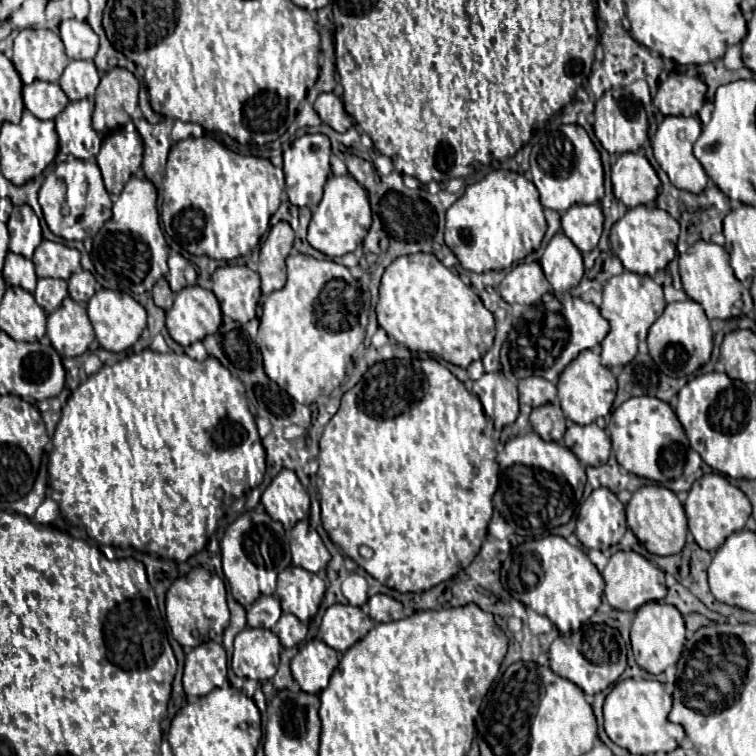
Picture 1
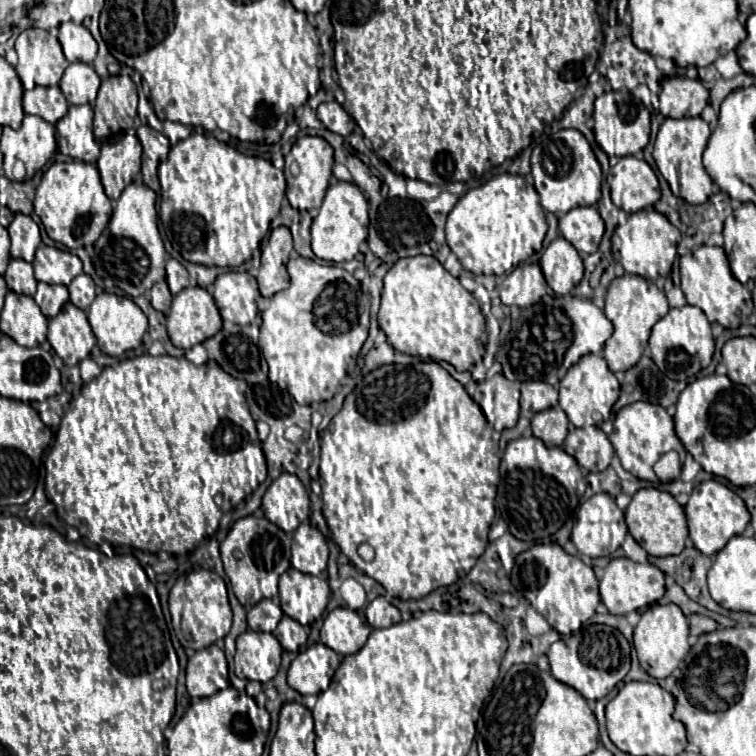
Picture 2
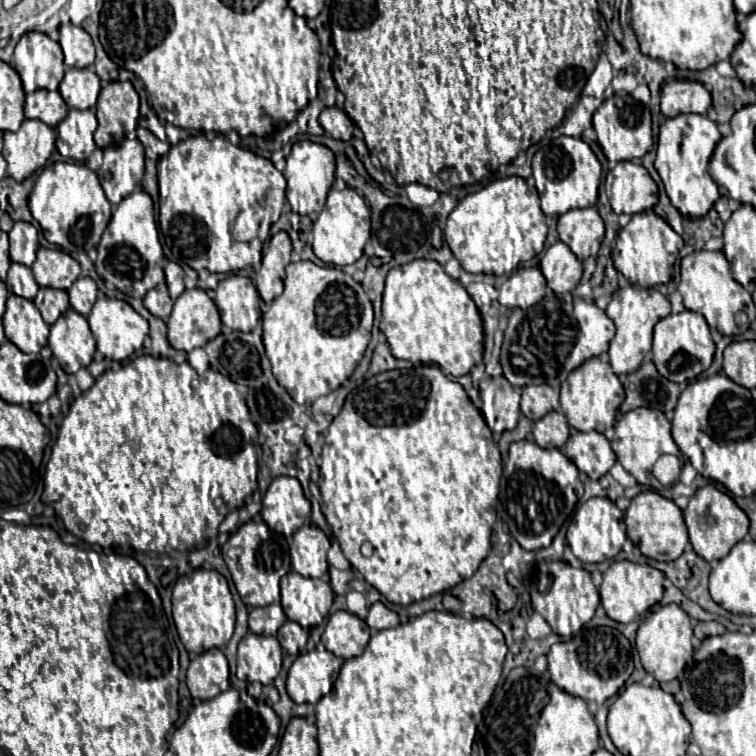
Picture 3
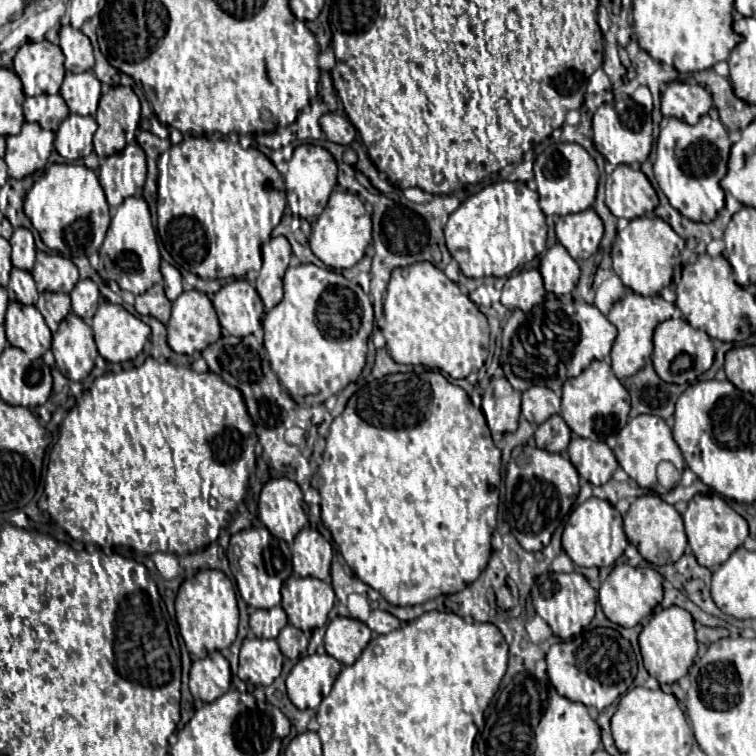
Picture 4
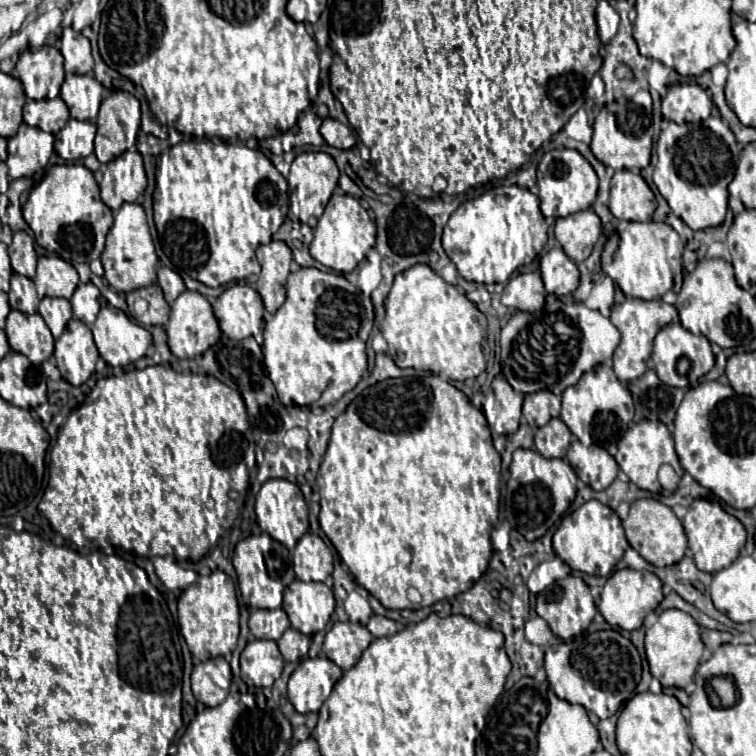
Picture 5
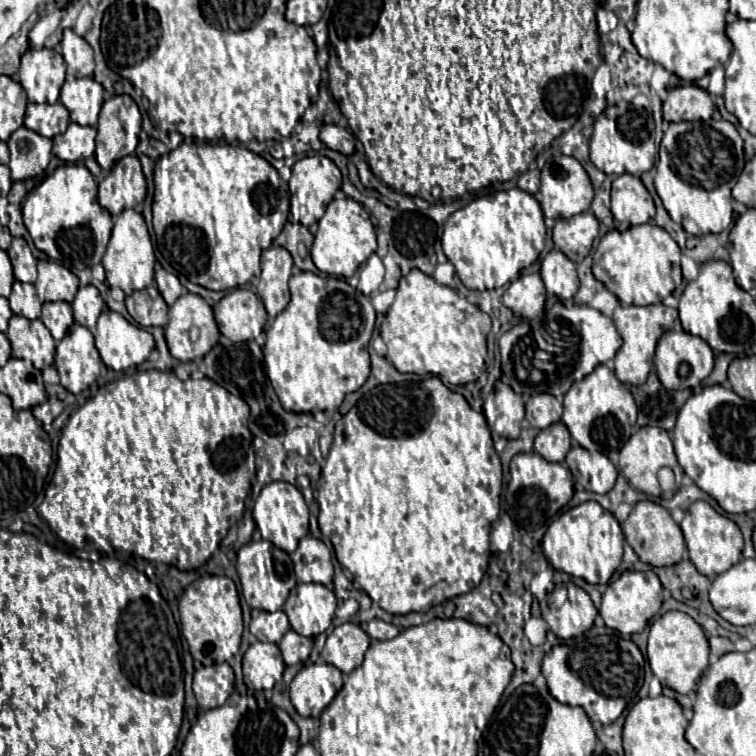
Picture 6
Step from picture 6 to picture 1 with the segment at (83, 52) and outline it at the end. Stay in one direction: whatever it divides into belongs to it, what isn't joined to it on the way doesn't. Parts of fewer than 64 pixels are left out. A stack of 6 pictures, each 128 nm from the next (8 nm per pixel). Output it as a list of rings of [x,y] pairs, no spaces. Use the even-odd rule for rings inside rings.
[[[64,20],[60,24],[60,38],[70,60],[92,60],[98,52],[98,36],[86,22]]]

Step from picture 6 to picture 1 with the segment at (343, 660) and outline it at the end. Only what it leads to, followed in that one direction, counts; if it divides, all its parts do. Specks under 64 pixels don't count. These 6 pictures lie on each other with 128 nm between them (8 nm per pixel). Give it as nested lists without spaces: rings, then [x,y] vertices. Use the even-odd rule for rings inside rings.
[[[334,604],[326,610],[320,626],[320,638],[336,652],[346,652],[374,628],[374,620],[356,606]]]

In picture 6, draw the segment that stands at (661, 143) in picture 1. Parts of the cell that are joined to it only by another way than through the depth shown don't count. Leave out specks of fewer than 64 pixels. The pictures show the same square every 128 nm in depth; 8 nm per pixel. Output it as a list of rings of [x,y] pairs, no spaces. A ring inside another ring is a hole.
[[[726,120],[672,122],[660,144],[660,158],[654,178],[656,192],[670,218],[692,236],[720,234],[726,230],[734,214],[732,188],[740,176],[742,160],[744,142],[734,124]]]

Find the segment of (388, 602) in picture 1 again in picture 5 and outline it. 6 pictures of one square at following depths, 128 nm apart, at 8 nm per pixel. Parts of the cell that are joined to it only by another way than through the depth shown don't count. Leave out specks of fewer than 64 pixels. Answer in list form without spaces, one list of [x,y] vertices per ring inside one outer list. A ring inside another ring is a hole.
[[[376,614],[370,618],[370,622],[368,622],[366,628],[372,632],[374,638],[380,638],[380,636],[392,636],[392,634],[398,632],[398,626],[396,626],[394,620],[384,618],[384,616],[376,616]]]

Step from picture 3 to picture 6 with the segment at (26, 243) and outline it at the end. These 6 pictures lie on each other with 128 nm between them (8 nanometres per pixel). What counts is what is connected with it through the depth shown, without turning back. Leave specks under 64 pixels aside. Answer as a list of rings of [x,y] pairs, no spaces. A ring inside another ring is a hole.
[[[14,238],[12,246],[8,250],[8,256],[14,266],[14,276],[20,282],[36,282],[36,258],[32,256],[32,250],[28,248],[24,238]]]

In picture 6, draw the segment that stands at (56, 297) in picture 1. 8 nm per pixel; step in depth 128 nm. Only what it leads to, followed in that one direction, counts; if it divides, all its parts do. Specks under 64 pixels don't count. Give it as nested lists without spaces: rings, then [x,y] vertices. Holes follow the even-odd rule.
[[[46,302],[42,306],[42,322],[54,336],[54,340],[62,340],[68,328],[74,324],[72,306],[68,302]]]

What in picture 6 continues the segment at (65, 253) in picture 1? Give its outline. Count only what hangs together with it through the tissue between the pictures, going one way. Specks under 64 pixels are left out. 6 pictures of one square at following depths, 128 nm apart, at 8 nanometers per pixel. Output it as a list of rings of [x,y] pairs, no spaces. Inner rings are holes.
[[[38,262],[36,290],[40,302],[72,302],[78,292],[78,278],[56,262]]]

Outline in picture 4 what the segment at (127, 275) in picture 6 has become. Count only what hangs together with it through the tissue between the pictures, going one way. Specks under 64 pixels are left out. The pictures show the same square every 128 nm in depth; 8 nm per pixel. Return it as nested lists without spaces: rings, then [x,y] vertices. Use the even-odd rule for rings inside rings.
[[[128,198],[114,212],[106,240],[100,248],[100,258],[102,258],[104,270],[106,270],[104,280],[106,282],[114,280],[120,286],[120,290],[128,290],[132,294],[142,294],[150,286],[162,282],[156,232],[152,228],[148,204],[144,202],[144,198]]]

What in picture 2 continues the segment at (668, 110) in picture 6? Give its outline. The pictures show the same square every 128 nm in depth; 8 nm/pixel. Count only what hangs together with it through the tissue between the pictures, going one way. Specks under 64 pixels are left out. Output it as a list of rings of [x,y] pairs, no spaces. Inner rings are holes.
[[[666,78],[660,90],[660,112],[668,118],[700,116],[708,104],[708,88],[700,80]]]

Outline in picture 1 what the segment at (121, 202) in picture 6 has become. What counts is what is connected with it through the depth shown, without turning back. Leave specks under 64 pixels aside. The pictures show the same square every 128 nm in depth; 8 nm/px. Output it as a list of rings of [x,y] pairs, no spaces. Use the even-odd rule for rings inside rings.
[[[132,122],[120,132],[112,132],[104,138],[96,162],[102,170],[106,190],[118,196],[124,184],[140,170],[142,164],[142,138]]]

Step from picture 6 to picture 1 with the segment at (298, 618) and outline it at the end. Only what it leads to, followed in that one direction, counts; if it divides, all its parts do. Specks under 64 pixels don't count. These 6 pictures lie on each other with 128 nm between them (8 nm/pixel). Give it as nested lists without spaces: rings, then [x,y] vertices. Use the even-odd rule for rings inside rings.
[[[288,566],[278,574],[276,594],[282,604],[282,612],[294,614],[304,624],[308,624],[324,598],[326,584],[318,574],[312,574],[298,566]]]

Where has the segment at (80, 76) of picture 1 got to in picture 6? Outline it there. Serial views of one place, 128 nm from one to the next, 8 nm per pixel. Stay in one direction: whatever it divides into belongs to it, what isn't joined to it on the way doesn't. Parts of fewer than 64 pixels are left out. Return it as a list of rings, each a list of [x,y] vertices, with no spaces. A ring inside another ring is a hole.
[[[94,78],[66,80],[60,90],[60,102],[70,112],[70,120],[80,126],[96,126],[104,102],[104,88]]]

